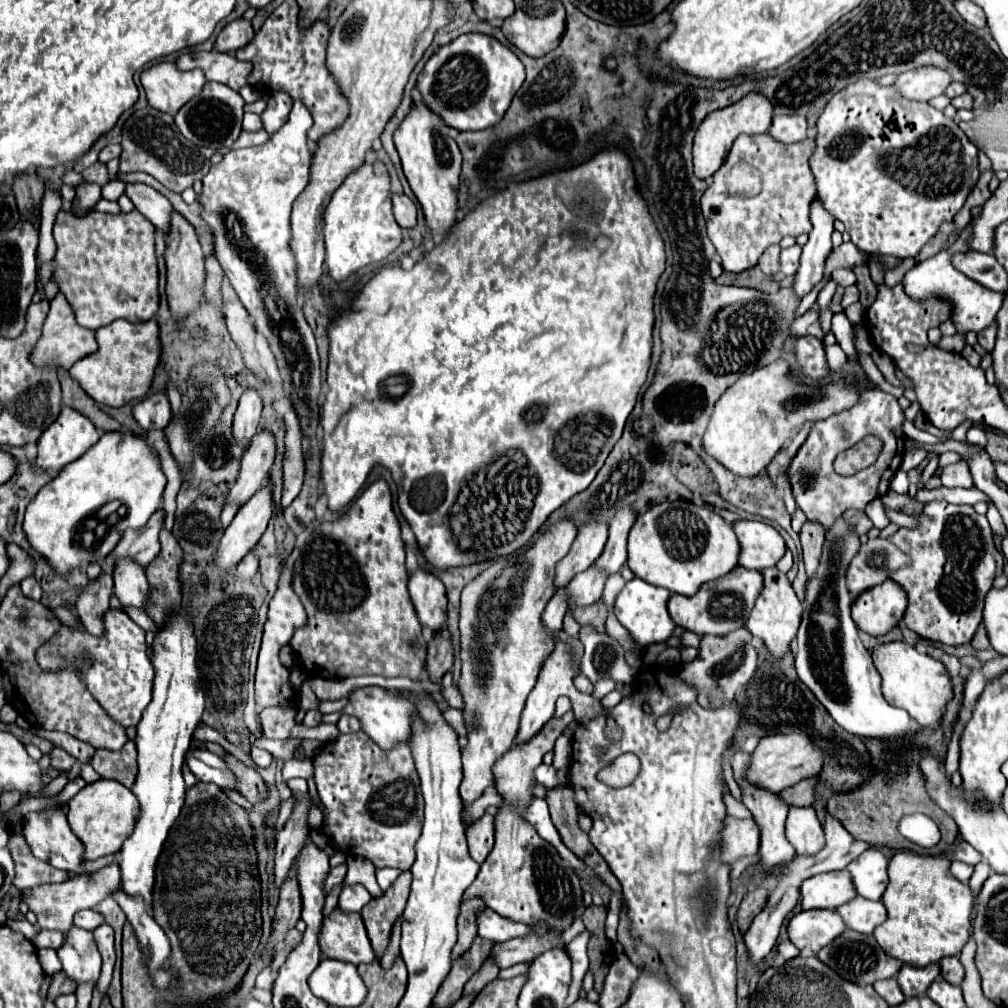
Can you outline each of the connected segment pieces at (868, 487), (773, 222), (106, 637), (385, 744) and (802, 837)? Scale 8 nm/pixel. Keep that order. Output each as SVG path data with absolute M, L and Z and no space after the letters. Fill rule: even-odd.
M875 388L875 390L865 390L861 394L859 404L855 404L853 408L849 408L841 414L833 414L827 420L813 424L809 438L799 448L799 454L793 458L793 462L789 466L789 480L793 486L797 506L805 512L807 520L817 520L825 528L829 528L833 524L833 520L837 516L841 516L847 508L865 510L865 506L871 500L887 494L891 478L899 470L899 466L903 462L903 454L905 454L903 422L905 422L905 416L903 416L901 406L897 404L897 398ZM867 434L875 434L883 440L881 456L877 458L877 462L873 466L857 472L855 476L839 476L833 470L835 456L841 450L855 446Z
M769 134L739 136L725 160L725 164L713 174L713 184L701 198L701 210L707 220L707 234L721 256L727 272L743 272L757 266L759 256L771 246L779 244L783 236L799 236L811 232L809 204L815 198L815 178L809 168L811 152L815 152L815 138L807 138L799 144L779 144ZM747 162L761 172L763 190L753 198L731 196L725 186L725 174L731 166Z
M113 608L103 614L103 626L105 632L101 636L93 636L83 628L81 620L77 620L75 628L63 624L57 636L37 650L37 662L47 672L63 668L79 670L87 690L101 704L101 708L105 708L107 716L123 724L123 728L137 726L153 692L153 666L147 656L145 630L139 628L123 610Z
M365 686L357 688L349 694L349 702L343 708L345 714L353 714L361 722L361 730L377 742L383 750L391 750L397 742L407 742L411 736L411 724L413 724L413 704L403 698L395 698L391 692L379 686Z
M813 806L789 808L787 838L797 850L797 854L817 854L823 848L823 826Z

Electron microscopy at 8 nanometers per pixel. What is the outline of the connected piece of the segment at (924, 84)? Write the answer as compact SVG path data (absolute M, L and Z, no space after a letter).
M923 66L911 72L903 72L893 86L897 86L903 98L927 102L943 94L949 84L951 84L949 72L945 72L943 68L935 68L935 66Z

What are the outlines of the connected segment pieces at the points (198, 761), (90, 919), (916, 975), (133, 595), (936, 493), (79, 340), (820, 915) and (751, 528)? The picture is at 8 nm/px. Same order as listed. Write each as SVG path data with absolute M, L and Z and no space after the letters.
M189 750L187 764L191 772L197 776L201 782L213 782L221 788L235 790L235 774L229 770L223 758L209 750Z
M81 910L75 914L75 926L79 926L79 928L93 930L99 924L103 924L103 916L99 916L99 912L95 912L95 910Z
M905 964L897 974L897 982L907 998L925 996L927 988L933 984L935 978L939 978L939 974L941 974L939 964L929 964L925 968L915 968Z
M117 560L113 570L115 580L115 596L121 606L141 606L149 604L149 584L145 578L145 570L135 564L135 560Z
M937 488L937 490L919 490L917 500L921 502L931 502L931 500L945 500L949 504L977 504L977 502L991 502L989 496L985 496L985 492L979 492L979 488Z
M57 294L51 300L51 310L43 322L43 332L41 338L37 340L33 352L31 352L31 362L37 368L63 368L69 370L77 360L81 360L83 356L89 356L97 350L97 340L95 340L95 332L89 328L83 328L75 322L75 314L71 310L71 306L67 304L67 300Z
M801 910L789 920L787 934L799 950L815 954L839 938L845 928L843 918L835 910Z
M739 520L733 524L733 530L741 544L739 566L743 568L763 570L767 566L775 566L785 554L785 542L781 534L765 522Z

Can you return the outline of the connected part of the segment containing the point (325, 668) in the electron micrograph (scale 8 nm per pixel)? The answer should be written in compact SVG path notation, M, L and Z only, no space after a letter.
M375 480L369 484L337 520L319 524L305 544L299 546L299 556L293 568L293 588L307 610L309 622L293 634L291 648L307 676L347 678L369 672L381 676L407 676L411 680L419 680L423 676L427 644L409 598L405 544L401 540L399 520L393 512L391 492L385 480Z

